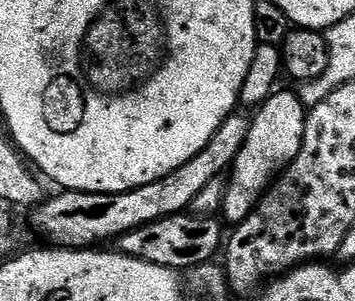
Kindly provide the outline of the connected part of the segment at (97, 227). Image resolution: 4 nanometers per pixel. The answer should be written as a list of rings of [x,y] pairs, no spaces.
[[[234,111],[211,134],[211,142],[191,162],[183,162],[179,170],[159,178],[155,182],[147,182],[147,186],[139,186],[126,192],[70,192],[58,191],[58,196],[46,199],[32,209],[33,228],[41,236],[50,240],[50,245],[60,246],[65,250],[89,250],[101,246],[104,240],[116,241],[118,236],[127,234],[139,226],[147,226],[147,222],[155,222],[159,218],[180,216],[192,209],[195,198],[211,178],[225,176],[230,171],[239,154],[243,150],[243,142],[247,142],[250,117],[244,111]]]

